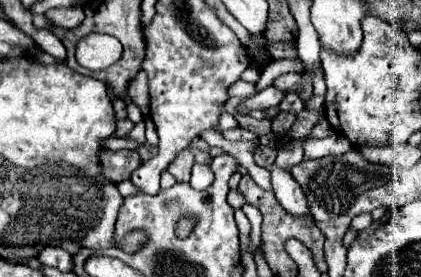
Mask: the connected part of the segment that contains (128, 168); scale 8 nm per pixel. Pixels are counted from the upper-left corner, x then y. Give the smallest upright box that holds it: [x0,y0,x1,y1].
[100,149,140,183]

